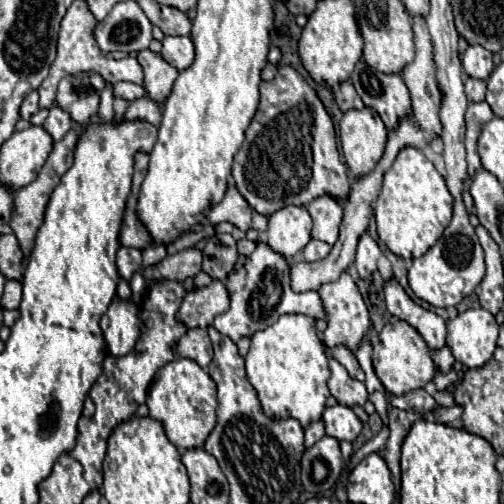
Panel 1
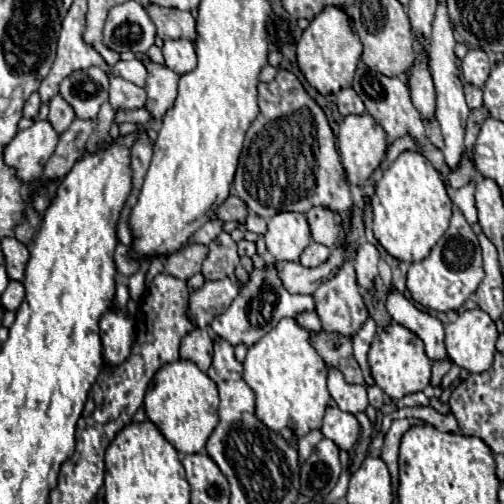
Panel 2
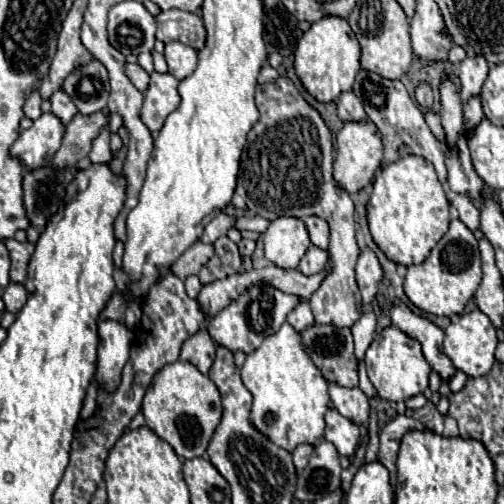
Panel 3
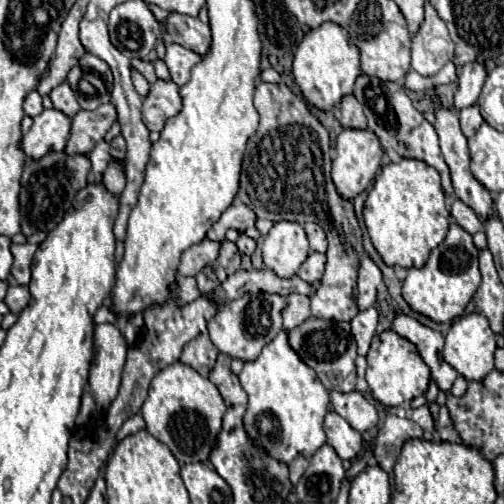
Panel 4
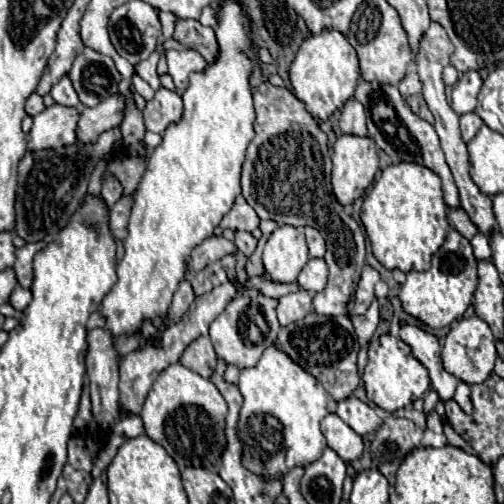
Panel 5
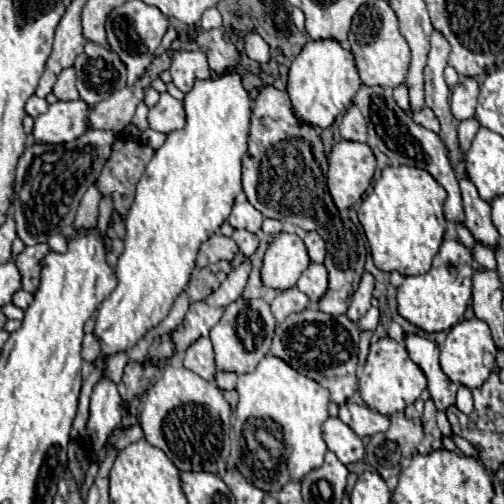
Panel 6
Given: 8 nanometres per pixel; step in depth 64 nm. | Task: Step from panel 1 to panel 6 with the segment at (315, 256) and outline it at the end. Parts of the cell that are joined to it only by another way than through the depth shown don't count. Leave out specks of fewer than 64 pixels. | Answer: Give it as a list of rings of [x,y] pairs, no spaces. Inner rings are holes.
[[[310,262],[310,266],[302,272],[302,276],[298,278],[296,284],[312,302],[318,302],[318,298],[326,292],[328,288],[328,272],[324,268],[324,264],[318,262]]]

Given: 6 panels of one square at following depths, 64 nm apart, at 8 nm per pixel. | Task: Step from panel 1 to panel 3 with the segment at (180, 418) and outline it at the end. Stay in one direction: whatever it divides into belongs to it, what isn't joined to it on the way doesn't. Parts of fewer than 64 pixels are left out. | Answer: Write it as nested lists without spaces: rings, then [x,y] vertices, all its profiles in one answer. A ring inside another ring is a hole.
[[[178,360],[166,364],[160,372],[156,372],[152,384],[146,390],[142,412],[146,418],[146,426],[152,428],[162,440],[166,440],[178,456],[182,456],[184,460],[198,458],[204,456],[212,432],[218,426],[218,418],[222,416],[220,392],[216,384],[194,364]]]

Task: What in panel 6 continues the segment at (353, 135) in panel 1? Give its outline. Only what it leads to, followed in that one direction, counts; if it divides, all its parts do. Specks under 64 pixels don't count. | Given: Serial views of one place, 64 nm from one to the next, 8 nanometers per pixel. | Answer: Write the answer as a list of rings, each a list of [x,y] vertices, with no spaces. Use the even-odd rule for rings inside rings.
[[[340,140],[330,152],[328,190],[340,210],[356,204],[372,184],[376,172],[376,158],[372,148],[364,142]]]

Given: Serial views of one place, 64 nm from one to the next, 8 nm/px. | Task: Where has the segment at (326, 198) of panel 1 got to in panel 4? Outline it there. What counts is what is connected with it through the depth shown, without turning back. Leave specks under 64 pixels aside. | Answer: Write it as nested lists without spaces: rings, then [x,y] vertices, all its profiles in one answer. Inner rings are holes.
[[[308,222],[308,224],[304,224],[304,230],[306,230],[306,236],[310,240],[310,250],[312,252],[326,252],[328,242],[326,242],[326,234],[324,234],[320,224]]]

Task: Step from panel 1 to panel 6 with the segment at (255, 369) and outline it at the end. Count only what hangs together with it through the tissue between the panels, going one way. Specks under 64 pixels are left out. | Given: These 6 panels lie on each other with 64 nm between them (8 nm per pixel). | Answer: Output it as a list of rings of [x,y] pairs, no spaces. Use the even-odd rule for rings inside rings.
[[[266,354],[262,360],[260,360],[260,364],[256,366],[256,370],[254,372],[248,372],[248,374],[240,374],[240,378],[238,378],[238,384],[236,384],[236,390],[238,390],[238,394],[240,394],[240,400],[238,400],[238,408],[236,408],[236,412],[234,412],[234,420],[236,420],[236,428],[240,428],[240,426],[244,426],[244,422],[248,420],[248,418],[272,418],[274,422],[278,422],[282,428],[284,428],[284,466],[286,466],[286,476],[284,476],[284,480],[282,480],[282,484],[284,482],[288,482],[288,480],[302,480],[312,468],[318,468],[322,462],[324,462],[324,454],[326,454],[326,442],[322,440],[322,424],[324,424],[324,420],[328,418],[328,400],[330,400],[330,396],[328,396],[328,390],[326,388],[322,388],[320,384],[316,384],[314,380],[310,380],[310,378],[306,378],[306,376],[302,376],[298,370],[294,370],[290,364],[286,364],[284,360],[280,360],[278,356],[274,356],[274,354]]]

